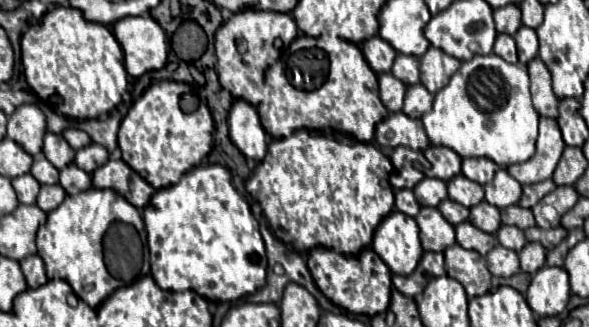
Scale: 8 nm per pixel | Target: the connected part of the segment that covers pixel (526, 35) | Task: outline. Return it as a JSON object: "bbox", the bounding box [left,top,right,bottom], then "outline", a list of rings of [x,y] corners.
{"bbox":[513,26,537,64],"outline":[[[521,26],[513,38],[517,44],[517,54],[519,54],[521,64],[527,64],[529,60],[537,56],[537,34],[533,28]]]}

